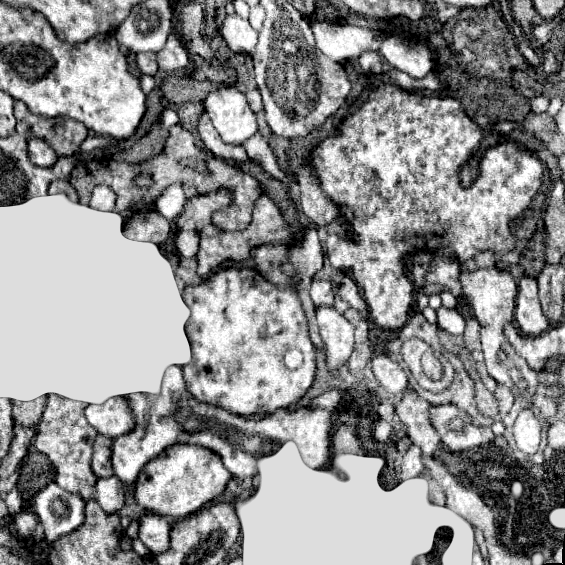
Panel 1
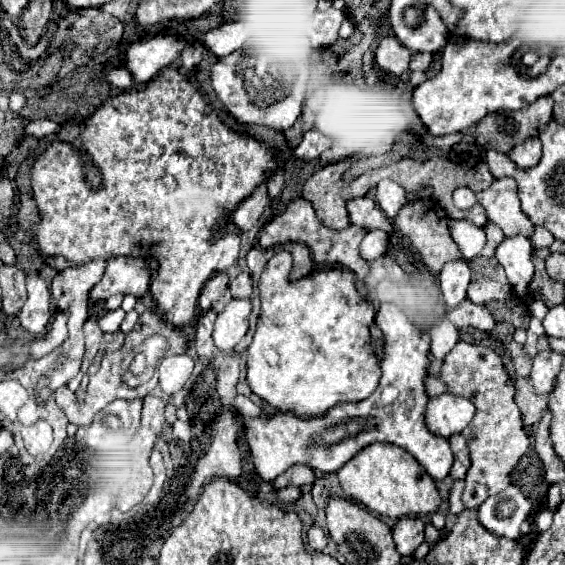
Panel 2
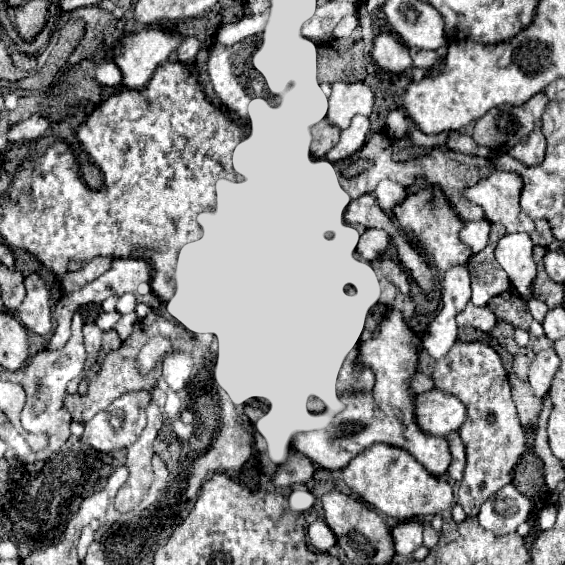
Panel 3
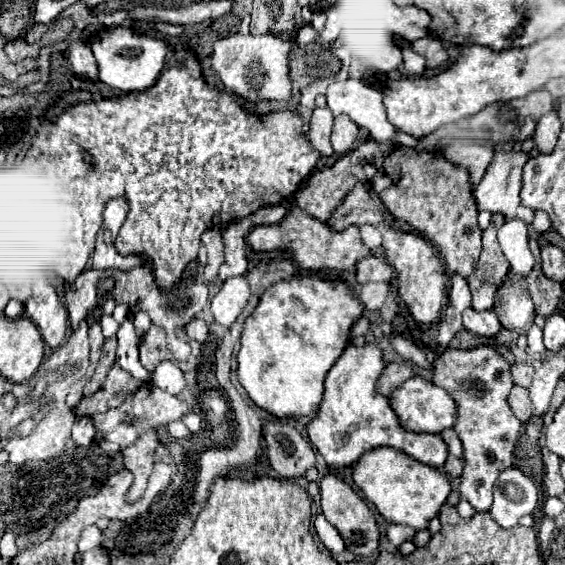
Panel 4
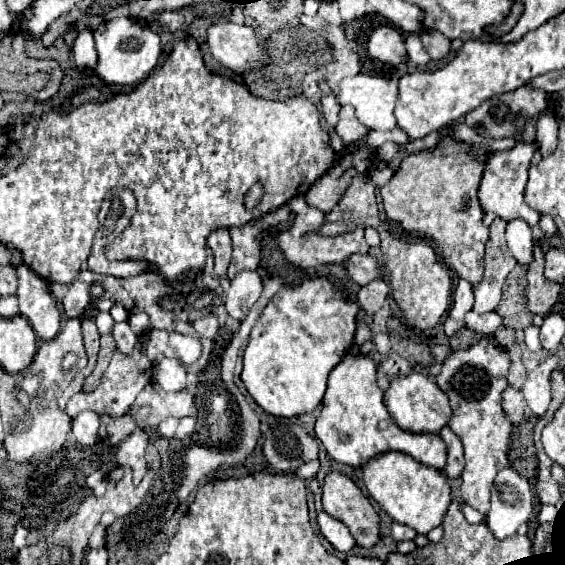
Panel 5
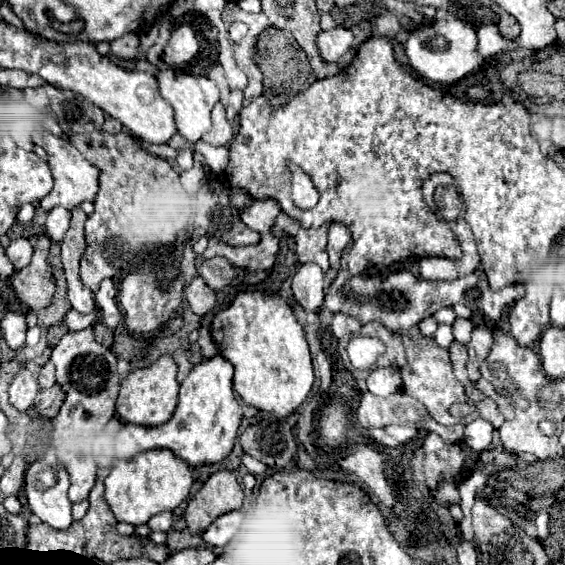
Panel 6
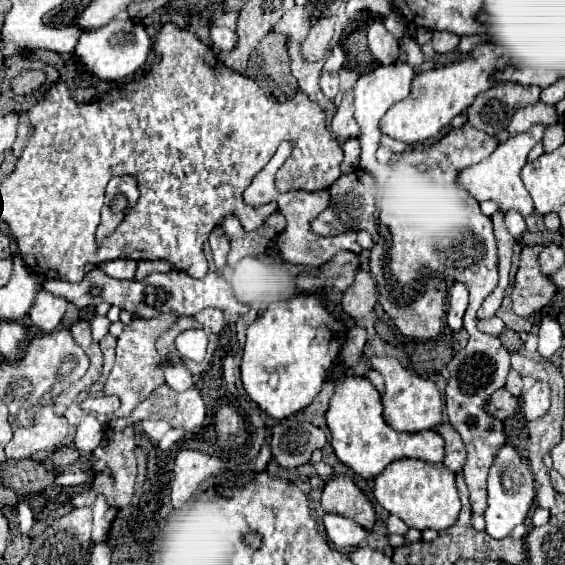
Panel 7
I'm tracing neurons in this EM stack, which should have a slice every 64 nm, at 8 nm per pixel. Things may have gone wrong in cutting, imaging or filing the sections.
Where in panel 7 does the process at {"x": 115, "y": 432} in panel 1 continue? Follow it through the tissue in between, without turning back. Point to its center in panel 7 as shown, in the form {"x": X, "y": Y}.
{"x": 411, "y": 404}

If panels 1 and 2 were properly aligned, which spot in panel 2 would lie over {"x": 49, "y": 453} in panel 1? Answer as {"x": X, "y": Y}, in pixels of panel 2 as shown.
{"x": 515, "y": 453}

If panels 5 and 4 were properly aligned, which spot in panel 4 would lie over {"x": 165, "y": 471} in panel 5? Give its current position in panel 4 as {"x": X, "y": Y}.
{"x": 174, "y": 472}

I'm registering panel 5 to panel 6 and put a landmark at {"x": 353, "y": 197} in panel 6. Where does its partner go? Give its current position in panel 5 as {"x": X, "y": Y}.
{"x": 205, "y": 202}

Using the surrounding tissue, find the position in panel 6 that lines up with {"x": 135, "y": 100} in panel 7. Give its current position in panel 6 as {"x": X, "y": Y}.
{"x": 427, "y": 100}

